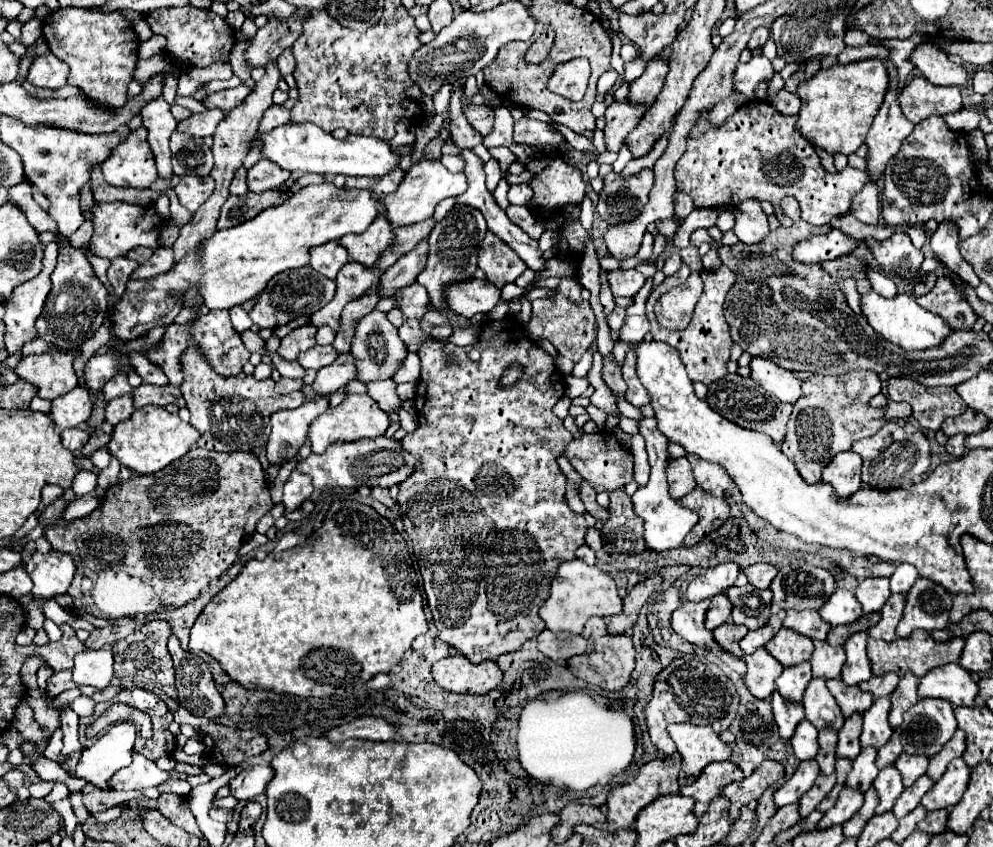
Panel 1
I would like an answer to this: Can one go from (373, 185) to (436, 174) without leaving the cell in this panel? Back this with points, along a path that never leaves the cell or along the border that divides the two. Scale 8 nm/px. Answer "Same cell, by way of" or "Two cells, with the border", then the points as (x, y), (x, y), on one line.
Two cells, with the border (382, 201), (384, 197), (396, 191), (400, 183), (405, 179), (407, 172)

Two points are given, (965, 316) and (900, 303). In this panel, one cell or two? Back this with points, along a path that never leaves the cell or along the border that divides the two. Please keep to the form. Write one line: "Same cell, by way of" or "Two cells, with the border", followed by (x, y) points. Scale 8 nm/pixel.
Two cells, with the border (915, 299), (920, 307), (923, 307), (926, 311), (931, 311), (934, 315), (939, 315), (947, 322), (948, 327), (953, 328), (953, 330)

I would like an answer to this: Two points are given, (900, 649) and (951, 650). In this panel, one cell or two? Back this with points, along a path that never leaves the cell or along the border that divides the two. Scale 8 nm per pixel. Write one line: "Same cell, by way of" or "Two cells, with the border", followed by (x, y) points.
Same cell, by way of (925, 649)

